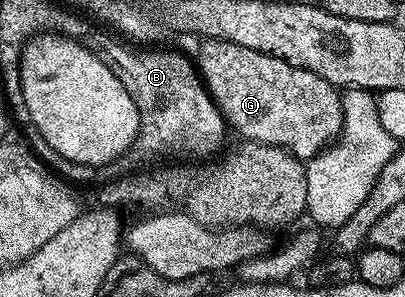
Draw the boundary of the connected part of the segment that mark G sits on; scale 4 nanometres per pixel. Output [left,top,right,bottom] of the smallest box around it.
[194,39,344,163]

